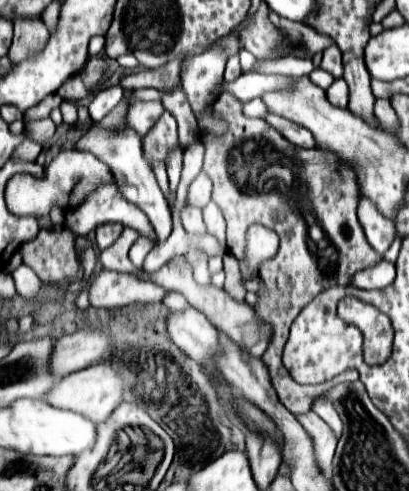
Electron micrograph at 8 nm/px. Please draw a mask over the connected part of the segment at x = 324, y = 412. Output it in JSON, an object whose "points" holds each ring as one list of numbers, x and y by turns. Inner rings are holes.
{"points":[[319,399,319,401,315,403,313,411,331,427,331,431,333,431,335,437,339,439,339,437,341,437,341,421,339,421,339,415,335,413,333,405,331,405,329,401,321,401,321,399]]}

